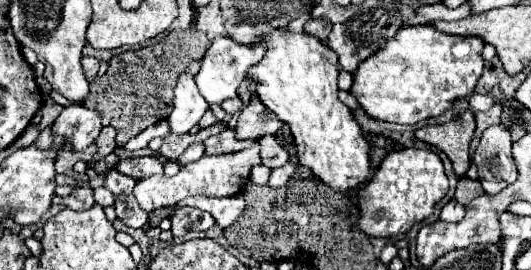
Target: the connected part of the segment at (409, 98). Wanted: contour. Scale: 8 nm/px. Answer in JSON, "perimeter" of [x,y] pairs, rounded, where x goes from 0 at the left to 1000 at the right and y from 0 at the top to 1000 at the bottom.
{"perimeter":[[[814,89],[798,96],[757,96],[753,119],[731,163],[719,178],[719,193],[708,193],[704,207],[693,207],[685,237],[667,267],[667,311],[659,348],[674,370],[678,400],[708,444],[742,452],[742,459],[783,459],[810,430],[836,422],[855,370],[885,356],[893,341],[893,319],[900,289],[908,281],[908,178],[911,156],[904,141],[866,141],[866,133],[844,133],[814,104]]]}

